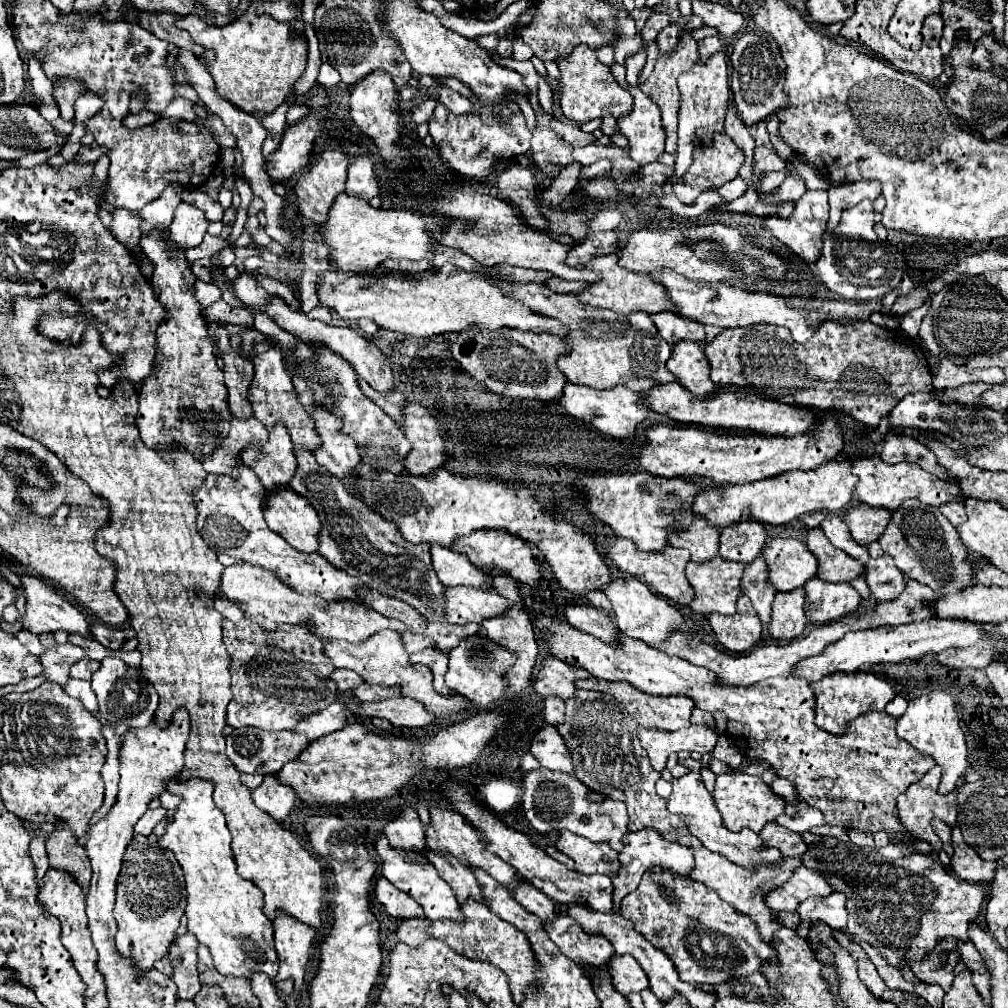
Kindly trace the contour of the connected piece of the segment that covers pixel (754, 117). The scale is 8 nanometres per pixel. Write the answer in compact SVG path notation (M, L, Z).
M744 33L732 53L732 97L738 109L740 119L744 125L756 125L760 119L766 119L768 115L776 113L778 109L786 107L788 99L784 93L784 81L786 81L786 63L782 63L782 53L778 43L772 39L772 35L766 33Z

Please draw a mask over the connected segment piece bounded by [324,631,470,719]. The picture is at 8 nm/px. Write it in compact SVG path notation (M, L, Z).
M378 631L378 635L370 635L370 639L362 643L324 643L324 653L330 657L334 667L344 667L356 671L366 683L372 685L400 685L404 697L418 699L426 705L430 713L434 713L438 719L448 719L452 713L458 713L462 709L468 709L470 703L456 695L456 697L442 697L432 687L432 673L424 665L412 665L408 661L408 653L404 651L398 633L396 631Z

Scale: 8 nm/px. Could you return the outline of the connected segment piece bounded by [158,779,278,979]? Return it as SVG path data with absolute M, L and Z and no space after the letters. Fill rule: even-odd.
M204 779L168 783L168 791L180 795L182 801L158 845L170 849L184 871L188 931L198 937L198 943L210 947L214 967L224 975L250 977L250 971L262 971L274 979L278 959L274 951L274 929L270 927L272 921L262 911L262 891L236 871L230 831L222 811L212 801L212 789L214 785Z

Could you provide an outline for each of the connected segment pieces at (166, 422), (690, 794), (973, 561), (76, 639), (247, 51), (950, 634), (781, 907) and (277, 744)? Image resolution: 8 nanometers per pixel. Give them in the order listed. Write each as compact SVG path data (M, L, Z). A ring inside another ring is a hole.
M148 233L140 239L140 247L154 265L150 285L154 287L154 293L164 307L164 319L156 331L156 373L146 377L140 385L140 415L136 421L140 429L140 439L146 447L158 447L158 451L166 451L172 445L184 445L190 453L212 453L212 449L222 445L222 439L230 429L232 413L228 411L226 403L228 395L224 385L224 371L216 363L214 343L208 335L208 323L206 319L202 319L202 307L194 295L196 275L186 261L186 253L178 255L178 251L170 251L170 241L162 233Z
M692 758L686 759L686 767L688 773L682 775L680 779L674 779L672 785L672 795L668 797L668 809L670 813L682 813L686 815L686 823L692 835L696 835L704 847L708 847L710 851L718 851L720 855L728 857L732 863L740 863L742 867L758 867L758 865L766 865L766 867L776 867L784 861L782 853L776 847L768 847L766 843L762 843L762 837L754 831L742 829L742 831L730 831L724 827L720 813L716 809L716 803L712 799L712 795L708 793L708 789L702 783L700 775L701 763Z
M968 551L968 555L966 555L966 563L972 567L972 575L974 575L980 567L988 565L990 561L988 561L984 555L978 555L978 553L974 553L974 551Z
M70 635L68 641L80 645L80 647L86 651L86 657L88 657L88 659L94 659L94 661L102 661L104 657L114 655L112 649L100 645L96 639L86 639L86 637L82 637L82 635Z
M264 1L252 3L244 15L226 27L214 27L198 15L188 15L176 21L176 27L186 29L194 43L216 51L216 61L208 69L216 81L218 93L236 107L248 113L274 113L278 105L294 93L296 81L304 75L308 63L308 41L288 23L278 23L270 15L258 15L256 9Z
M928 619L920 623L910 623L910 625L898 625L898 627L876 627L876 629L866 629L866 631L854 631L846 633L838 643L832 643L830 647L824 649L824 653L802 659L798 667L794 667L792 675L806 679L808 683L816 683L818 679L834 673L834 671L846 671L854 673L866 665L874 663L902 663L906 659L920 659L924 655L934 655L944 649L956 647L970 647L982 639L990 639L990 633L982 629L982 625L974 621L960 621L960 619Z
M798 867L794 877L768 893L766 903L772 911L796 911L808 897L828 897L832 893L826 875L814 869Z
M242 727L234 729L226 737L226 755L238 771L270 775L280 771L288 761L294 761L308 747L308 743L310 741L306 739L306 735L298 731L262 731L258 727Z

